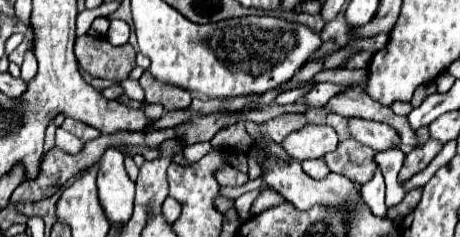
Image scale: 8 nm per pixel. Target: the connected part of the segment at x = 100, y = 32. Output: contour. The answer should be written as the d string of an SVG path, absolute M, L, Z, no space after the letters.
M105 17L95 19L93 25L91 25L91 29L87 31L87 35L91 35L91 37L103 37L107 33L107 27L109 27L109 21Z

